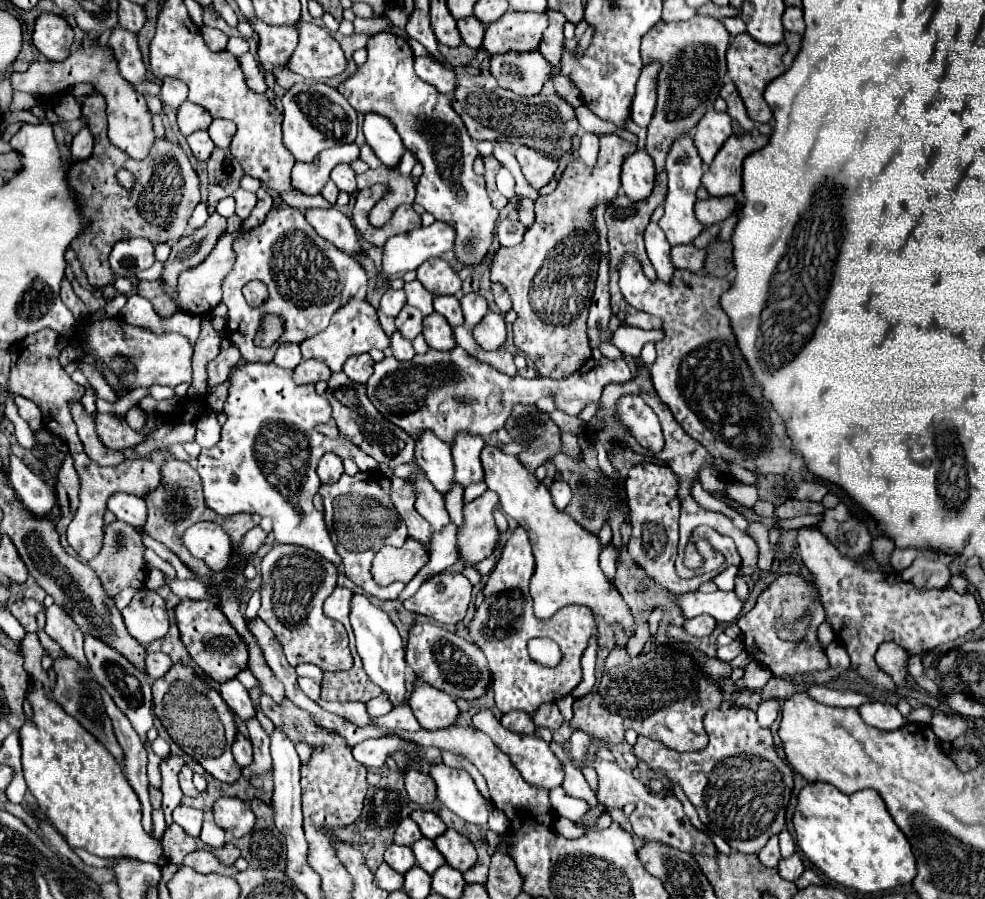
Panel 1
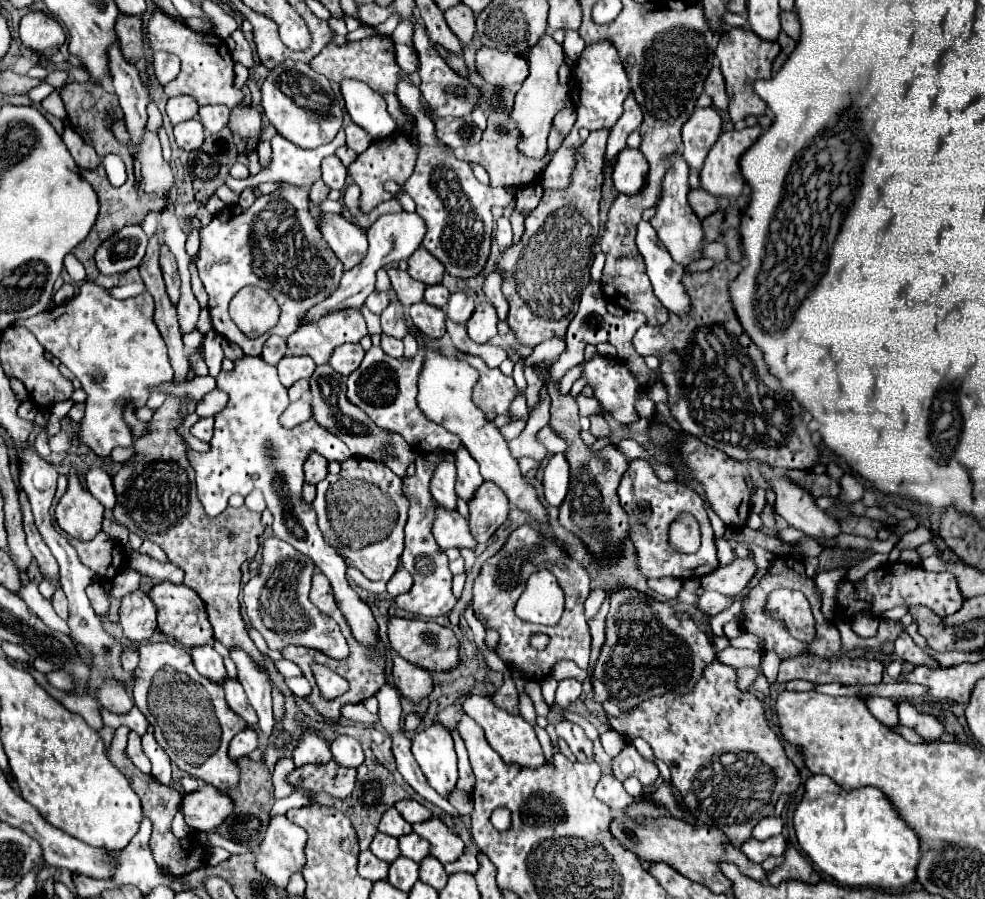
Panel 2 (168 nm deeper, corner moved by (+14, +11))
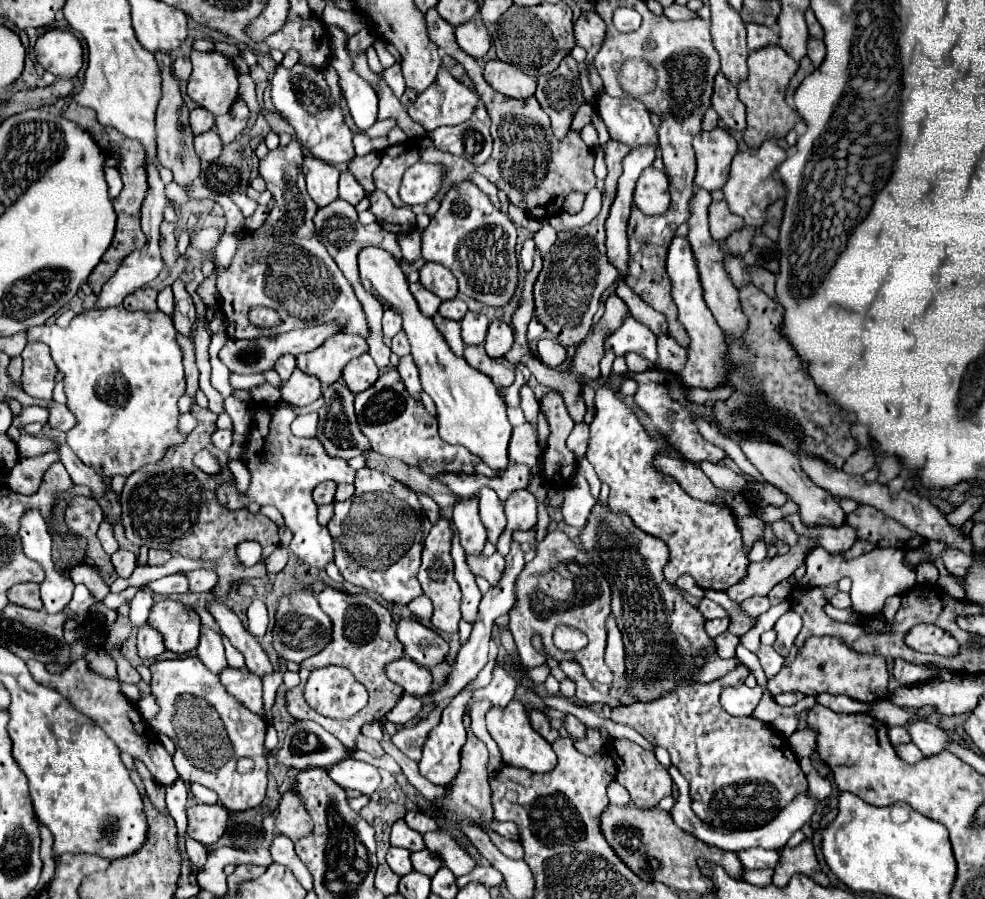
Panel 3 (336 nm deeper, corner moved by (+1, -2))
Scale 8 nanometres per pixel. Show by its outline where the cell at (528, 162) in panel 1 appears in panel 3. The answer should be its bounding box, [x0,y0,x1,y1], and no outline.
[535,56,585,138]

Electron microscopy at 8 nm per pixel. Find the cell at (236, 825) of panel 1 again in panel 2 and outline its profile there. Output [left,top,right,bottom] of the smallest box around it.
[180,783,234,831]

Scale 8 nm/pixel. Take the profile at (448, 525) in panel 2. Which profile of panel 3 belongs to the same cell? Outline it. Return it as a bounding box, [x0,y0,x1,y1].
[467,552,505,586]

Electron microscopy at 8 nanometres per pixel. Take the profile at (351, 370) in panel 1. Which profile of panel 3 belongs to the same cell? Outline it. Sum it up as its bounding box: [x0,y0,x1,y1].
[343,354,379,394]

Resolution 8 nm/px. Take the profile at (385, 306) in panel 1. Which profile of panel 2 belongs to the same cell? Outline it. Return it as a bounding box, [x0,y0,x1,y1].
[366,291,390,313]

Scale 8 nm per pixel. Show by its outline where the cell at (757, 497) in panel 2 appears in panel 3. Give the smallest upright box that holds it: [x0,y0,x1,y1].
[727,520,817,602]

